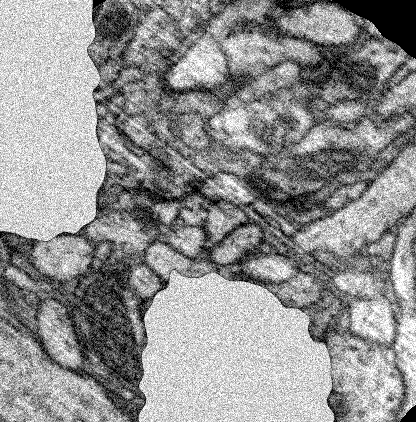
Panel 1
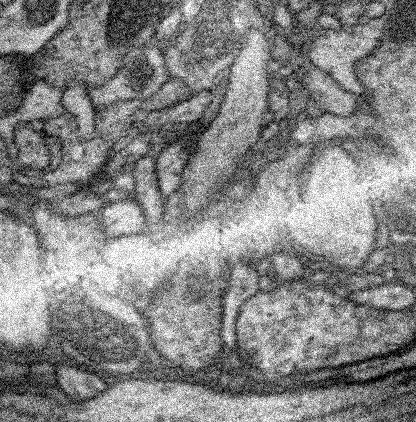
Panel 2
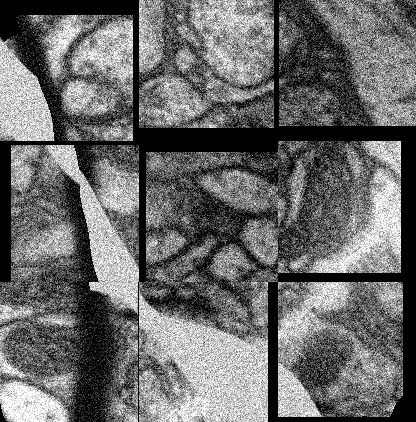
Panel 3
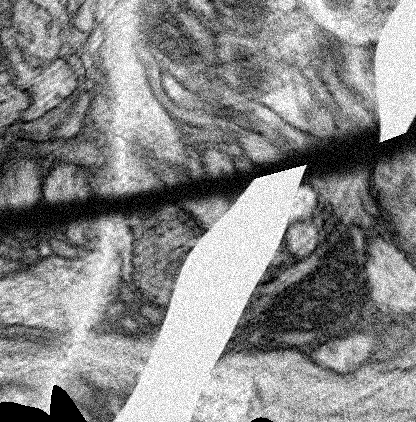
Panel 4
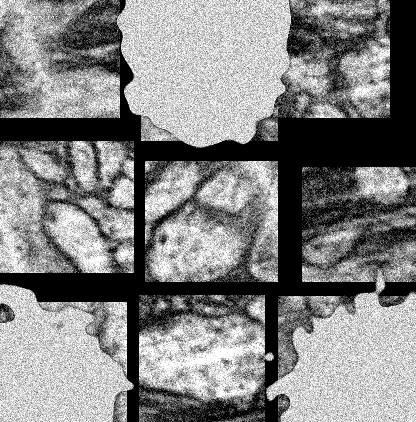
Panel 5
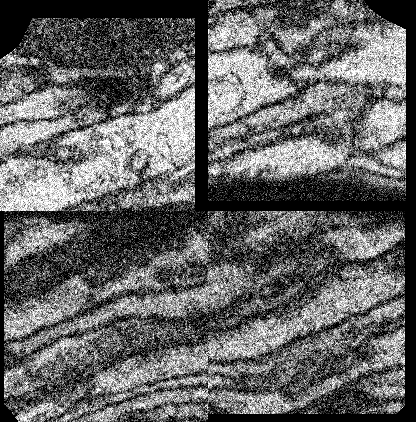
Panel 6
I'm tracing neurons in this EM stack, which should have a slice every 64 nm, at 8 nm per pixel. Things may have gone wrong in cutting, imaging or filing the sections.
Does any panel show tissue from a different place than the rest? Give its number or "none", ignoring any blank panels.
6

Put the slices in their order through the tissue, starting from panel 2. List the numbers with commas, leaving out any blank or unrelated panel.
2, 3, 4, 5, 1

